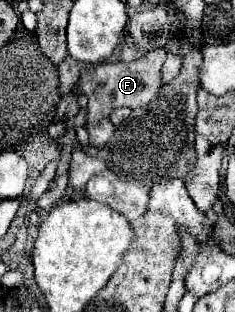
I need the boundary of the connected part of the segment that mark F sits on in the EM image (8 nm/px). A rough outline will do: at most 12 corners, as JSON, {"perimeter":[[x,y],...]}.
{"perimeter":[[166,51],[100,63],[80,75],[86,123],[148,105]]}

